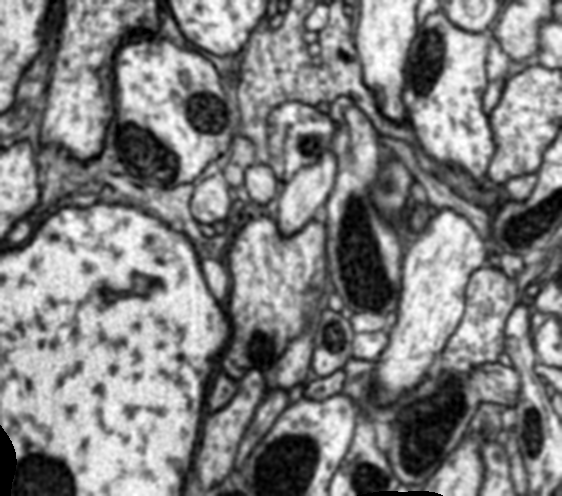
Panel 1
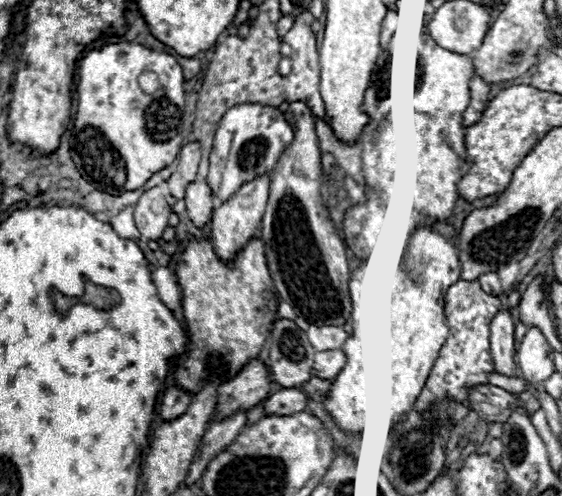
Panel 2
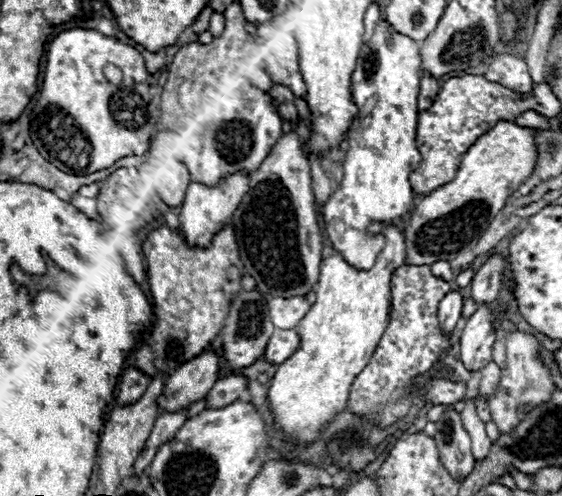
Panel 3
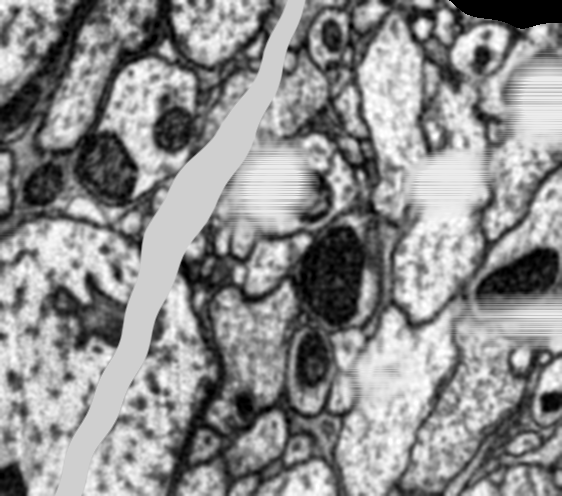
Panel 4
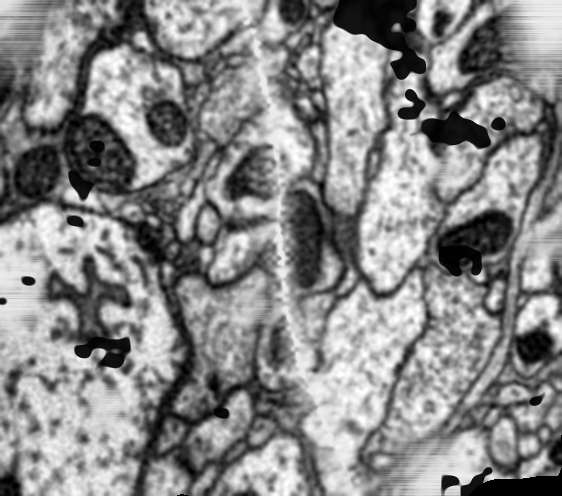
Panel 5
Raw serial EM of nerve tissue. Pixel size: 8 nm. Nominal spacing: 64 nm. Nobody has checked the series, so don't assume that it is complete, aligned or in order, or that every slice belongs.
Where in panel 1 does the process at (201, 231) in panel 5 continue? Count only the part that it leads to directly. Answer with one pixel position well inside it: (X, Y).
(260, 181)

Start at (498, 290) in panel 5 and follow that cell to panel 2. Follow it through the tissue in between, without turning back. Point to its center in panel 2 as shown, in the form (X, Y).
(502, 330)

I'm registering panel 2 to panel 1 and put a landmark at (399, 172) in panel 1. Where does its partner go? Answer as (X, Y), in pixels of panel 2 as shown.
(340, 179)

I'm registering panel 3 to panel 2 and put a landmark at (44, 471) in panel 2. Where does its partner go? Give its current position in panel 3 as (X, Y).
(12, 437)

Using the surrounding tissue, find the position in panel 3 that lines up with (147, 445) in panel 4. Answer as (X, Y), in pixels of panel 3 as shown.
(76, 389)

